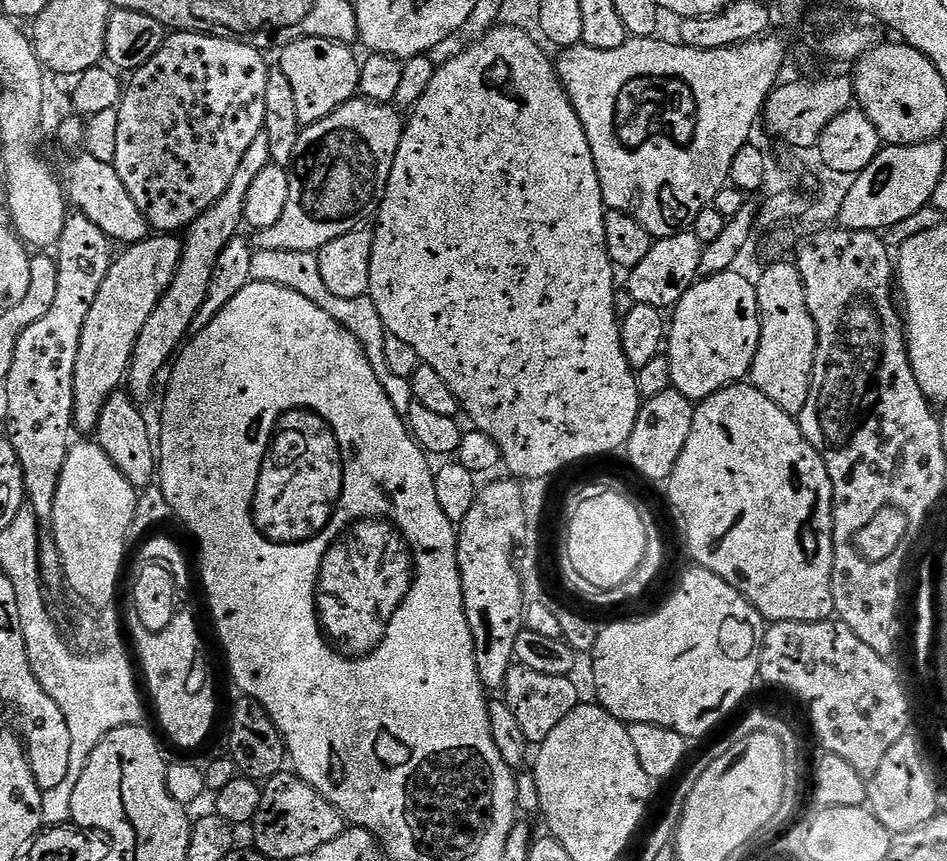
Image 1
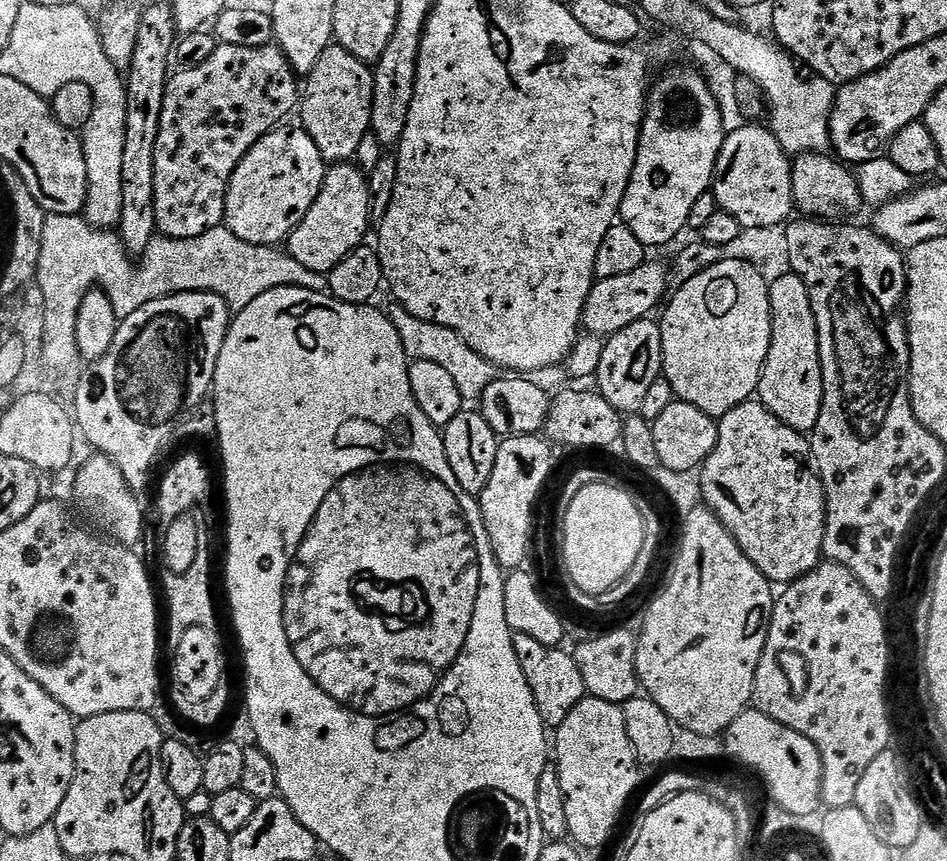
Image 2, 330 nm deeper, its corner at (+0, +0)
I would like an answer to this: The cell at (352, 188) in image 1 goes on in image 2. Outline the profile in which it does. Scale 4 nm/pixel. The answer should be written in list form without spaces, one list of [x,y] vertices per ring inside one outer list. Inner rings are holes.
[[[355,163],[333,164],[324,173],[322,190],[310,206],[310,214],[288,235],[286,251],[306,270],[327,274],[342,262],[354,249],[365,243],[364,235],[372,220],[372,195],[368,189],[368,177],[356,167]]]

